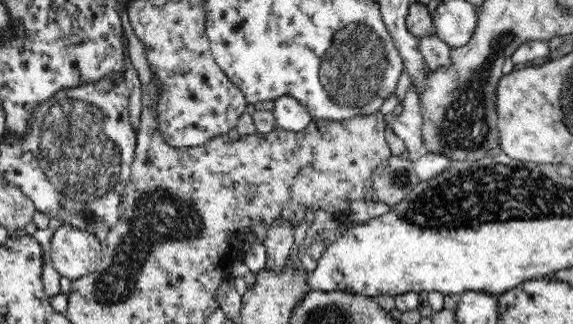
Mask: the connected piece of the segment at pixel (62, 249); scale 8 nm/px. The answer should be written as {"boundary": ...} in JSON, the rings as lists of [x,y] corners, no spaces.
{"boundary":[[[69,224],[55,231],[49,240],[51,259],[61,277],[75,281],[92,274],[102,259],[102,243],[94,234],[75,230]]]}

